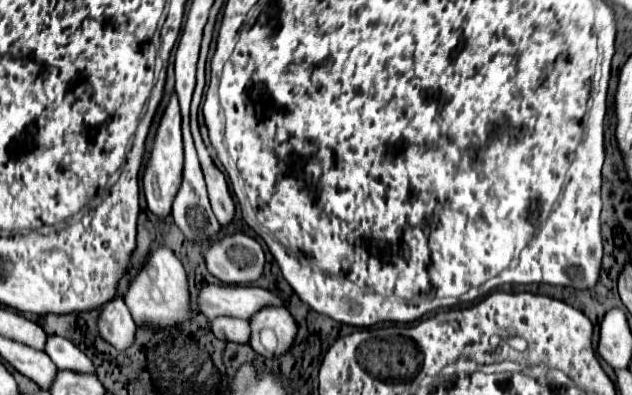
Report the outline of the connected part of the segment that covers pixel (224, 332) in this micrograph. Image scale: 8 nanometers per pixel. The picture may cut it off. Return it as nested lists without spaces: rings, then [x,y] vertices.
[[[217,317],[211,321],[211,331],[221,341],[249,343],[249,325],[245,319],[235,317]]]

